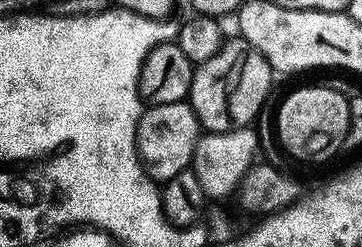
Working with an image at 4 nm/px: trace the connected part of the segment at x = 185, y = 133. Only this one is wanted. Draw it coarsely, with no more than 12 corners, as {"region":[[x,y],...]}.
{"region":[[191,102],[149,106],[136,130],[146,174],[189,170],[202,128]]}

